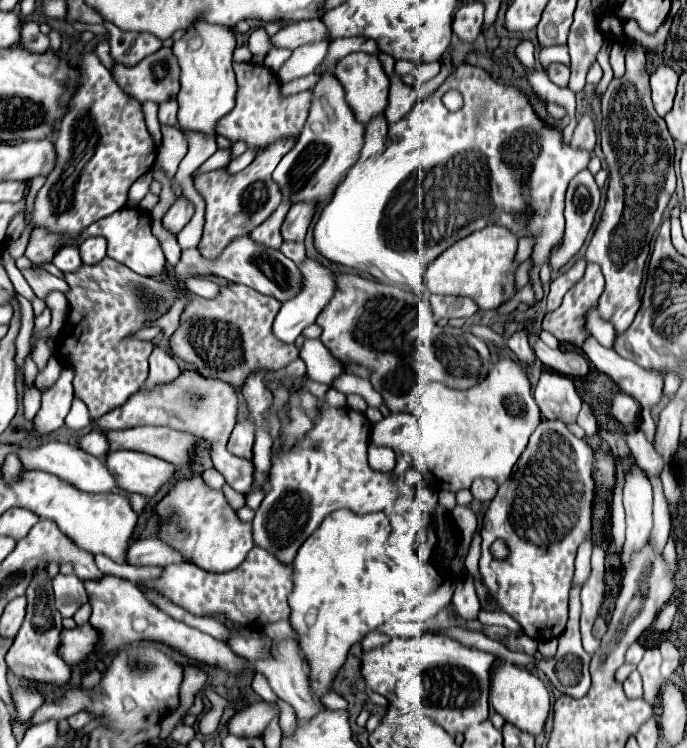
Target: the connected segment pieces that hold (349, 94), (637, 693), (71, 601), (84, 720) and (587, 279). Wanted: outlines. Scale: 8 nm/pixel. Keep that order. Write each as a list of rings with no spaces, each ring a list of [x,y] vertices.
[[[365,52],[347,54],[345,58],[341,58],[335,64],[333,74],[343,84],[343,88],[345,88],[345,100],[351,106],[351,110],[355,112],[355,116],[359,118],[359,122],[367,124],[373,116],[377,116],[377,114],[381,114],[385,110],[387,96],[389,96],[389,78],[385,76],[383,66],[381,66],[381,62],[379,62],[377,56],[365,54]]]
[[[633,672],[627,680],[625,680],[625,694],[629,698],[641,698],[643,696],[643,686],[641,686],[641,676],[639,672]]]
[[[57,574],[53,578],[53,592],[55,592],[55,606],[63,618],[71,618],[87,602],[83,580],[77,576]]]
[[[79,712],[79,714],[71,716],[67,722],[69,722],[69,728],[71,728],[71,730],[81,730],[81,728],[85,728],[91,720],[93,720],[93,718],[91,718],[87,712]]]
[[[587,264],[585,276],[565,294],[561,306],[553,312],[547,312],[543,318],[543,330],[551,332],[561,342],[571,342],[583,346],[591,334],[585,328],[587,312],[597,304],[605,286],[601,268],[597,264]]]

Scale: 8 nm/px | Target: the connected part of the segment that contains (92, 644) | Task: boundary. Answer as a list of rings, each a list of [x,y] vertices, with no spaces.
[[[77,624],[75,628],[61,632],[59,656],[63,656],[67,664],[77,664],[85,660],[91,652],[95,652],[97,642],[97,630],[91,624]]]

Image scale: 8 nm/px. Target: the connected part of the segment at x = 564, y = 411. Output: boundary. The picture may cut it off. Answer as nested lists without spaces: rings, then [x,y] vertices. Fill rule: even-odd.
[[[549,370],[541,374],[535,386],[535,402],[545,418],[561,420],[565,424],[575,422],[583,404],[573,382],[567,376]]]

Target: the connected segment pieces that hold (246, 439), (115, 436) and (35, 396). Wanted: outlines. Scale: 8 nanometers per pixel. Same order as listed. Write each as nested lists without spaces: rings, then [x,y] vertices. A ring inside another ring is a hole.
[[[243,420],[239,422],[229,438],[227,448],[243,458],[253,458],[253,438],[255,438],[255,424],[251,420]]]
[[[137,426],[129,430],[107,430],[103,432],[109,440],[111,450],[137,450],[175,466],[189,466],[191,448],[197,438],[167,426]]]
[[[23,384],[23,388],[25,388],[25,392],[23,392],[23,408],[25,408],[25,418],[27,418],[29,422],[33,422],[35,414],[39,412],[41,392],[37,390],[37,386],[35,386],[35,384],[31,384],[31,386]]]

